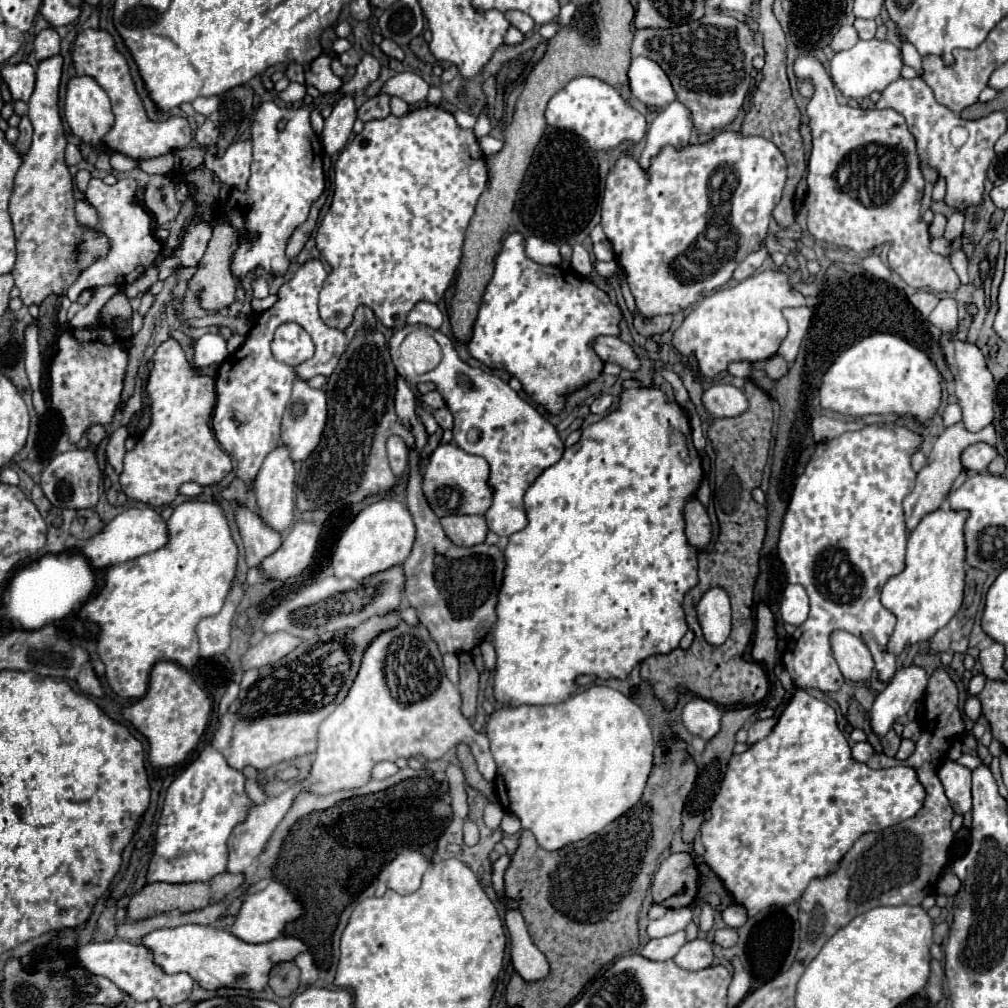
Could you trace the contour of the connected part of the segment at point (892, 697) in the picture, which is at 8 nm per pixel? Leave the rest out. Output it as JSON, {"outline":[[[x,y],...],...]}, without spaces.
{"outline":[[[919,665],[901,667],[891,683],[877,695],[871,709],[871,727],[877,735],[885,735],[893,721],[909,711],[909,707],[923,697],[927,687],[927,673]]]}

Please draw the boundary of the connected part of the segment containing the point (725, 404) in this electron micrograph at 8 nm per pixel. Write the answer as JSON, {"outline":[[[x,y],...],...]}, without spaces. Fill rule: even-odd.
{"outline":[[[727,383],[711,385],[703,393],[703,403],[705,403],[705,409],[715,417],[741,415],[749,405],[745,399],[745,393],[735,385],[727,385]]]}

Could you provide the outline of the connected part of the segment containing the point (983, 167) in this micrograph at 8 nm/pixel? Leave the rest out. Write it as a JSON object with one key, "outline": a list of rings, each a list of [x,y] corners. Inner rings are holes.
{"outline":[[[897,79],[893,81],[883,93],[881,99],[875,103],[877,109],[895,109],[907,119],[907,127],[917,143],[917,155],[921,163],[937,169],[939,177],[945,179],[947,193],[943,201],[959,213],[967,215],[969,207],[979,207],[985,195],[985,179],[991,159],[995,159],[995,141],[1007,131],[1007,115],[1003,111],[995,111],[987,117],[967,121],[955,115],[951,109],[939,105],[933,97],[931,87],[921,79]],[[955,127],[967,129],[967,141],[959,147],[951,143],[951,131]]]}

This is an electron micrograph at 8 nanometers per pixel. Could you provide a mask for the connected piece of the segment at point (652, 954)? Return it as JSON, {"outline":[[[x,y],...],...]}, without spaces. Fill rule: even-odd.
{"outline":[[[677,931],[673,935],[667,937],[659,937],[659,939],[651,939],[643,949],[641,955],[653,961],[665,961],[677,955],[677,951],[685,945],[685,931]]]}

